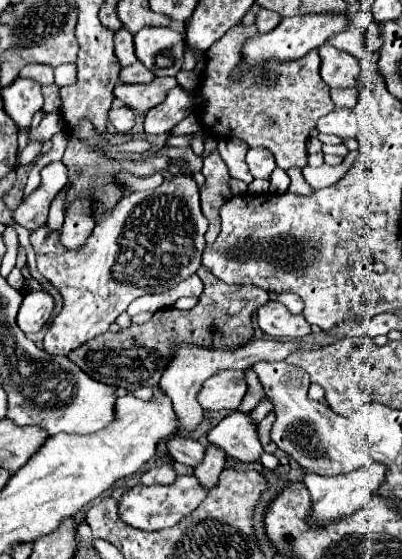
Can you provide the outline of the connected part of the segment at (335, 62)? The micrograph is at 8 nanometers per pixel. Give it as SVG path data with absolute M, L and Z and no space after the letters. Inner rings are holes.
M325 45L319 49L319 57L321 57L319 75L329 87L355 87L357 85L361 65L353 55L339 51L333 45Z

